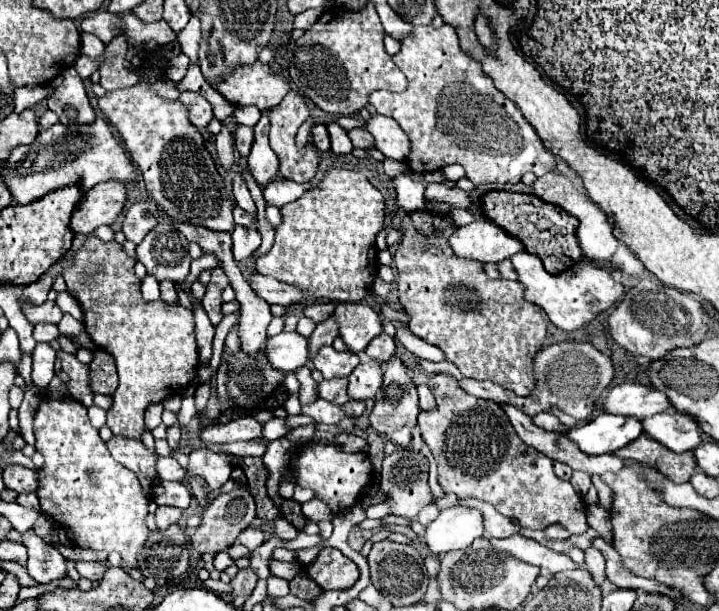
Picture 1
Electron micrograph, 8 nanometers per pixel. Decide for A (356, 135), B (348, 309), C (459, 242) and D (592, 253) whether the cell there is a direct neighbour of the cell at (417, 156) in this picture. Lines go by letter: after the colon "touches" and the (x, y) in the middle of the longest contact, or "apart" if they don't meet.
A: apart
B: apart
C: apart
D: touches (546, 173)

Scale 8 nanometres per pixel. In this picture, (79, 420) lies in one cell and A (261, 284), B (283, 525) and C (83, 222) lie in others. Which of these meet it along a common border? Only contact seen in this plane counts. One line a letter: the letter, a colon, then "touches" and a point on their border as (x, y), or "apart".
A: apart
B: apart
C: apart

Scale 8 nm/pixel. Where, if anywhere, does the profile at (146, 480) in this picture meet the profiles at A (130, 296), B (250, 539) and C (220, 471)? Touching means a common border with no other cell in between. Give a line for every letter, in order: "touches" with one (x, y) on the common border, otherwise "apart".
A: touches (127, 436)
B: apart
C: apart

